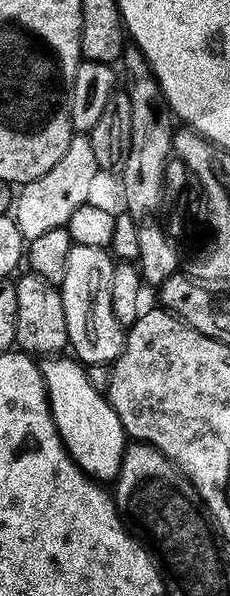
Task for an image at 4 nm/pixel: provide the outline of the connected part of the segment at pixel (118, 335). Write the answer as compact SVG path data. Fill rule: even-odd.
M73 245L67 253L66 269L63 273L63 281L59 286L71 351L85 365L90 365L89 363L112 364L113 360L121 356L121 351L125 348L126 332L113 312L113 269L115 263L114 260L109 260L109 253L103 247L78 247Z

